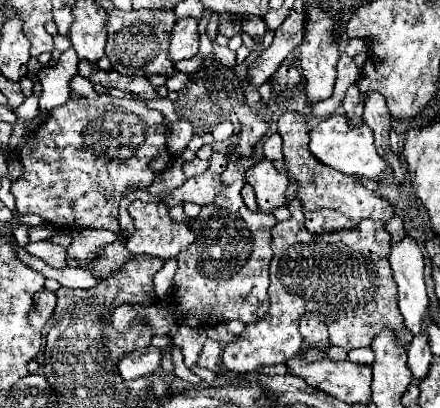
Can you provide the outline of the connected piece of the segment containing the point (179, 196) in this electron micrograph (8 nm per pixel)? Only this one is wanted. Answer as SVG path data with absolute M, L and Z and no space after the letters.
M212 153L210 167L184 181L178 189L174 189L164 201L172 205L182 205L184 201L196 201L198 205L208 205L218 195L218 191L224 191L224 183L220 183L220 175L224 173L228 159L222 153Z

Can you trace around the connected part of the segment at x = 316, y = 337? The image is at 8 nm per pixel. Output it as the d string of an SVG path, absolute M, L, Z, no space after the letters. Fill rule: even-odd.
M308 313L300 319L300 333L308 345L318 345L320 349L328 349L328 329L320 327L324 323L324 315L320 313Z

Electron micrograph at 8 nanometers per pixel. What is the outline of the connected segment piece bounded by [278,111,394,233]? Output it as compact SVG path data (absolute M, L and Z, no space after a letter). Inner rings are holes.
M284 111L278 119L278 133L284 139L282 151L284 151L286 169L302 185L302 189L298 189L296 197L302 201L308 231L324 233L324 231L350 229L360 219L390 221L394 211L386 199L378 197L374 191L370 191L362 183L358 183L358 177L344 175L332 167L324 167L324 163L314 159L314 155L308 151L308 131L310 131L310 125L306 121L306 115L300 115L298 111Z

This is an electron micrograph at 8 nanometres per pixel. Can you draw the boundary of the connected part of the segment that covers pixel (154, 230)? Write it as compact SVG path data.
M136 199L136 201L130 203L128 213L132 215L134 227L136 227L134 235L126 239L126 245L132 253L152 255L152 257L158 257L158 259L170 259L170 257L176 257L180 251L184 251L192 243L192 239L196 239L194 231L190 229L190 219L174 221L170 217L170 207L164 201L146 203L146 201Z

